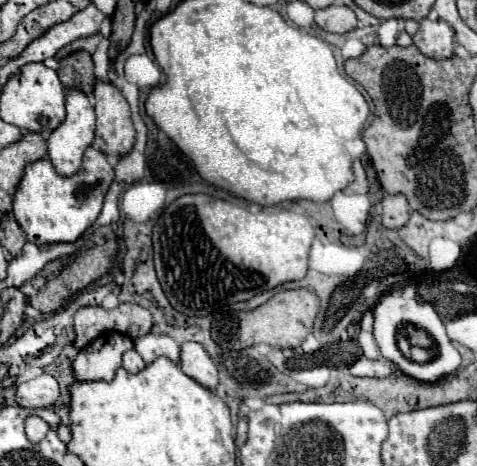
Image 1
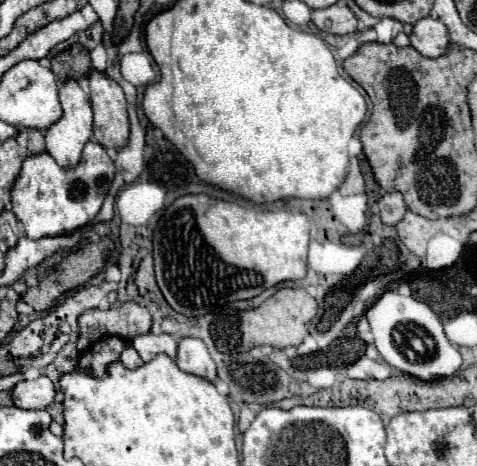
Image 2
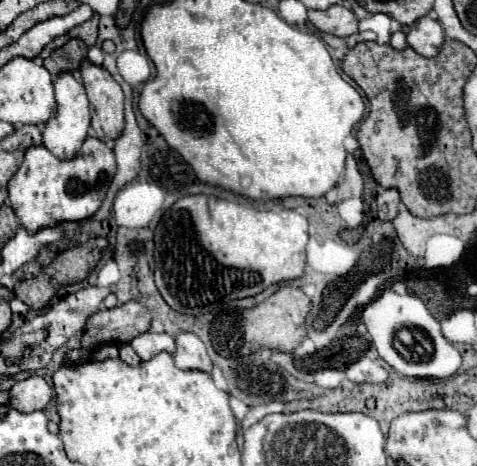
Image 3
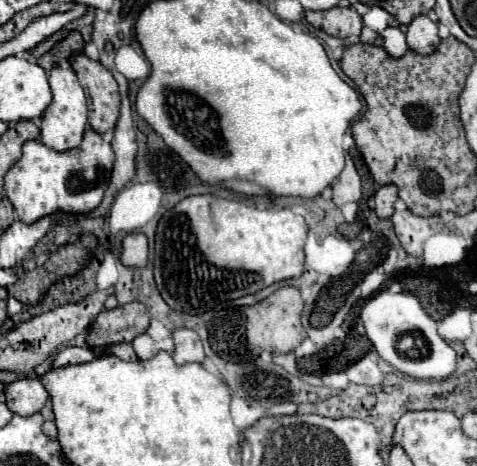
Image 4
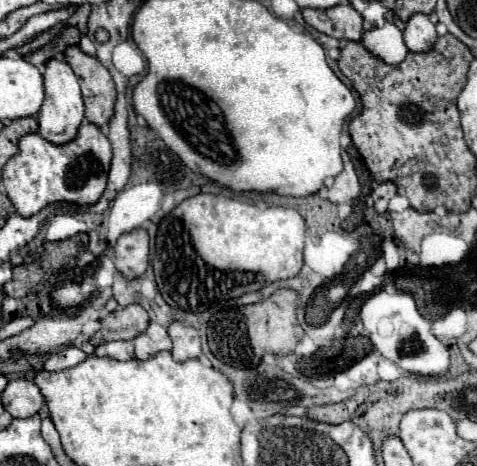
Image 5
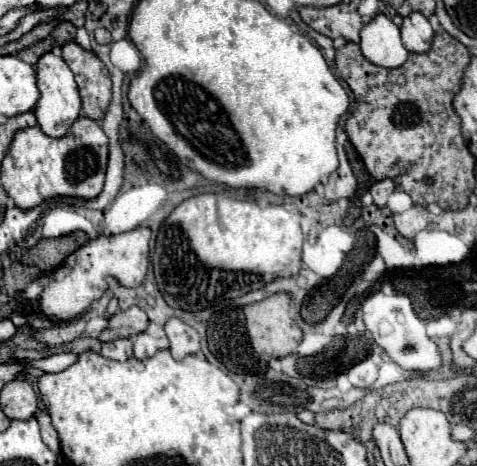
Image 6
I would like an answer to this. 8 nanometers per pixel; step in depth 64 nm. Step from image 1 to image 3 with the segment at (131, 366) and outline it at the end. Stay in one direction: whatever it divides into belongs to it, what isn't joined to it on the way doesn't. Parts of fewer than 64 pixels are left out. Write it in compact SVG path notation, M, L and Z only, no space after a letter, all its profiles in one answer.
M122 344L122 346L120 346L120 358L122 358L128 366L138 366L138 364L142 362L130 344Z

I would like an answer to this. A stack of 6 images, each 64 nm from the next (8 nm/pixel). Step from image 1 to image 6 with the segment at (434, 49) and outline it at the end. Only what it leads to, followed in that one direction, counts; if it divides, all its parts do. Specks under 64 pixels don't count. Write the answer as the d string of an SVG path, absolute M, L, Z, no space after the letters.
M412 12L410 16L406 16L400 32L408 52L428 52L434 38L434 30L428 18L422 16L420 12Z

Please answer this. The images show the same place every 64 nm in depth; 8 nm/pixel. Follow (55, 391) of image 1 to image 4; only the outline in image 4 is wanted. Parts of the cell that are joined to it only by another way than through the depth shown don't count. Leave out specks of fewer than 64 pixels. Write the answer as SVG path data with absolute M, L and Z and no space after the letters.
M20 378L6 386L6 406L20 416L32 416L42 410L48 390L38 378Z

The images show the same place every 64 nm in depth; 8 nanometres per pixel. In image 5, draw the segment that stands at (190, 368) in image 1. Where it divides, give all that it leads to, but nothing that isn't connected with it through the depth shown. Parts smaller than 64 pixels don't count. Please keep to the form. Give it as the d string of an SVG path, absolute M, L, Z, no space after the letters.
M174 322L168 328L168 334L170 334L172 342L174 342L172 356L174 356L176 362L184 362L184 360L190 360L190 358L200 358L200 354L202 354L200 334L194 328Z

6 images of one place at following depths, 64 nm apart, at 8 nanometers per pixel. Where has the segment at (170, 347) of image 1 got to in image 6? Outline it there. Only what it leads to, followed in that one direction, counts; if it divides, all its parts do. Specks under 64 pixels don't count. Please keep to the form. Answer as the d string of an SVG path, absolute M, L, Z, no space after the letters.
M142 332L134 338L134 356L138 360L146 360L164 348L168 348L168 338L152 338L146 332Z

